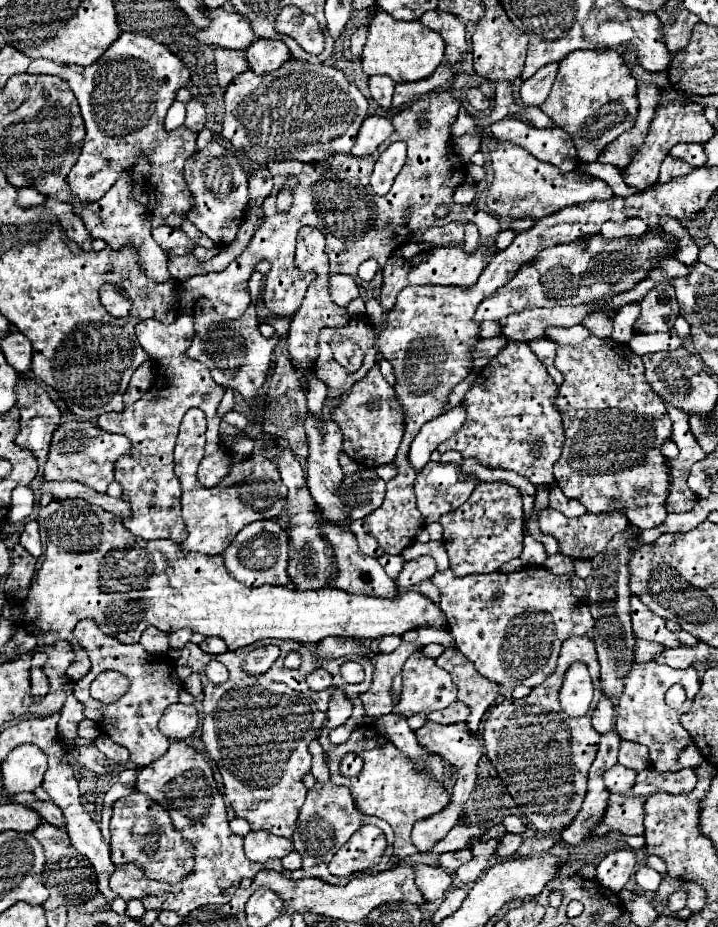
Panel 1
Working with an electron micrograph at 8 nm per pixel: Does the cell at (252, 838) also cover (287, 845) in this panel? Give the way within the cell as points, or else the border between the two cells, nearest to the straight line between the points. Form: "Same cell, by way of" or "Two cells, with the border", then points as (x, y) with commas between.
Same cell, by way of (268, 847)

